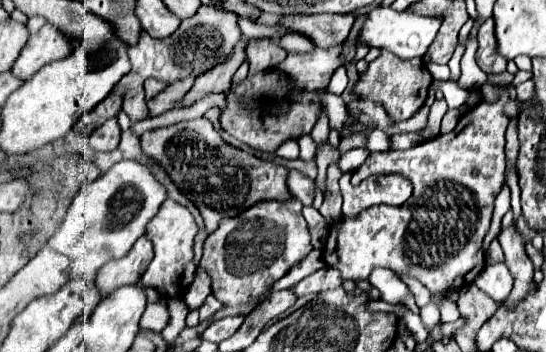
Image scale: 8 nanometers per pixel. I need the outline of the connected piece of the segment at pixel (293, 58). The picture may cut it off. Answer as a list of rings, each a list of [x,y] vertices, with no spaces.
[[[342,46],[334,48],[314,48],[308,54],[288,54],[288,58],[278,64],[278,70],[290,74],[292,78],[298,78],[300,88],[318,90],[328,84],[332,72],[342,64],[340,60]]]

